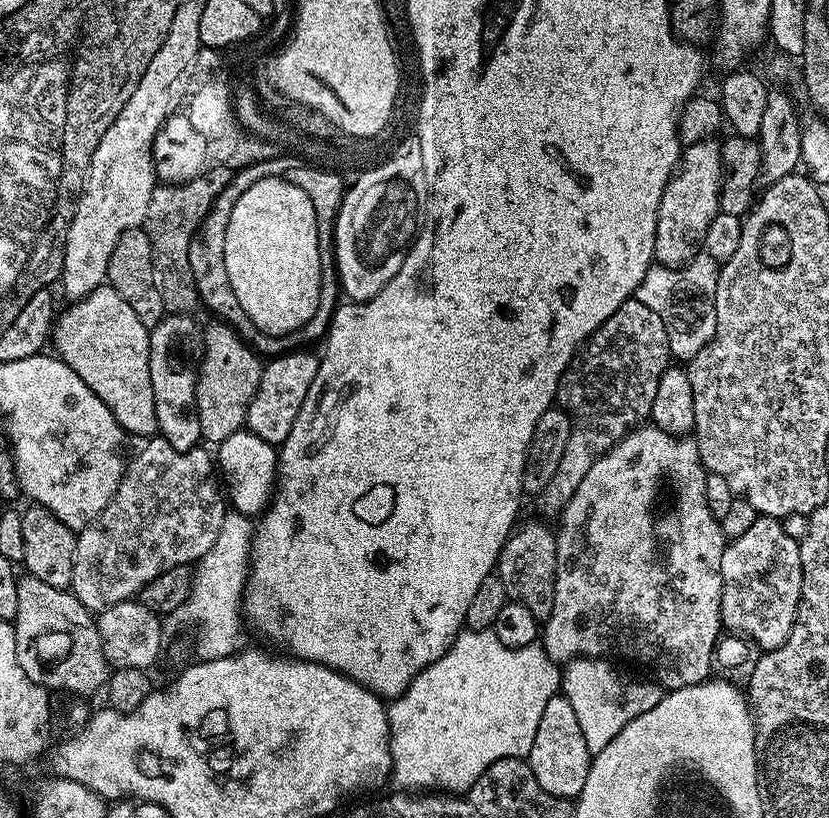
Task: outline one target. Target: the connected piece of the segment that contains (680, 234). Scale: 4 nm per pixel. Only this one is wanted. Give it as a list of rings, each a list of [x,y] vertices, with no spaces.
[[[715,139],[700,141],[683,149],[680,163],[673,172],[662,202],[658,206],[655,263],[682,269],[701,251],[706,230],[720,211],[720,144]]]

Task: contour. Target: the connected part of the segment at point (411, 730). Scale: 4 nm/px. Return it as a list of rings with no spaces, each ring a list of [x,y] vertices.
[[[491,630],[486,632],[461,631],[452,641],[451,646],[444,651],[444,656],[438,658],[429,668],[423,668],[412,680],[412,685],[400,696],[395,697],[387,705],[388,729],[390,730],[390,750],[392,751],[391,779],[396,780],[395,787],[400,790],[439,790],[444,794],[463,794],[474,786],[474,782],[494,762],[504,760],[508,756],[527,757],[530,746],[534,746],[534,734],[538,731],[538,722],[542,719],[542,710],[546,710],[546,702],[558,694],[562,684],[561,669],[553,663],[546,650],[539,643],[521,648],[502,646]]]

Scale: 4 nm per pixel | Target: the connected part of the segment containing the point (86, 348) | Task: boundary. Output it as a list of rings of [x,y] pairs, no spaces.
[[[101,286],[94,289],[89,296],[69,303],[69,308],[59,313],[54,321],[54,344],[56,340],[55,355],[59,359],[66,362],[66,366],[70,366],[70,370],[74,370],[74,374],[78,374],[78,378],[82,378],[82,382],[86,382],[86,386],[90,386],[90,390],[94,390],[94,394],[98,394],[98,398],[102,398],[102,402],[106,402],[106,406],[114,414],[114,418],[119,422],[121,428],[129,437],[144,436],[143,438],[151,438],[158,432],[158,414],[154,410],[154,386],[150,382],[150,338],[148,337],[150,329],[139,320],[138,314],[134,314],[134,310],[126,302],[126,298],[122,298],[122,294],[118,294],[118,290],[114,290],[110,286]]]

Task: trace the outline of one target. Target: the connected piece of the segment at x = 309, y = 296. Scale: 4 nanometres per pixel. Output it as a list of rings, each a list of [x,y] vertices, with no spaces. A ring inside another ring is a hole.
[[[273,174],[254,182],[246,194],[238,198],[228,210],[230,222],[226,226],[226,274],[230,277],[231,289],[238,298],[238,306],[246,310],[246,318],[260,324],[259,332],[283,332],[297,328],[296,324],[310,322],[312,308],[317,309],[316,272],[321,272],[318,250],[318,222],[314,214],[314,202],[306,190],[298,190],[288,180]]]

